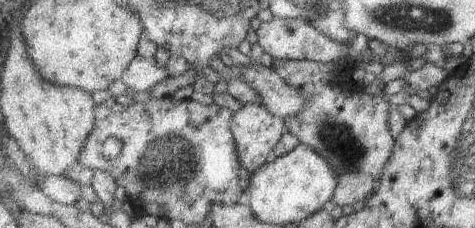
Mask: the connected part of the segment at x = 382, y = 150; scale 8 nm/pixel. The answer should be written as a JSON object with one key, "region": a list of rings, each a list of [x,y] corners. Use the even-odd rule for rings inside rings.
{"region":[[[345,58],[345,61],[347,64],[342,69],[335,70],[332,63],[273,59],[273,69],[302,96],[308,98],[306,106],[296,116],[284,118],[286,129],[295,134],[303,144],[326,158],[339,177],[339,189],[332,197],[329,207],[355,205],[357,201],[365,203],[379,183],[396,147],[396,139],[391,137],[389,131],[389,109],[395,105],[385,101],[382,93],[374,96],[365,94],[363,88],[366,82],[356,82],[350,74],[357,64],[351,58]]]}

